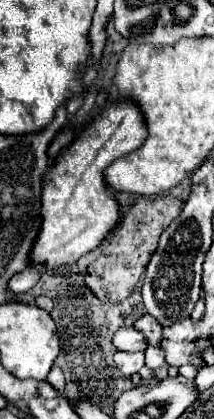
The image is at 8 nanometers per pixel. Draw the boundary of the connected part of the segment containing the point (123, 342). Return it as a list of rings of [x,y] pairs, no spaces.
[[[133,326],[127,328],[119,328],[113,336],[113,346],[117,350],[127,350],[127,352],[137,352],[137,350],[145,350],[145,338],[141,336],[141,332],[137,332]]]

